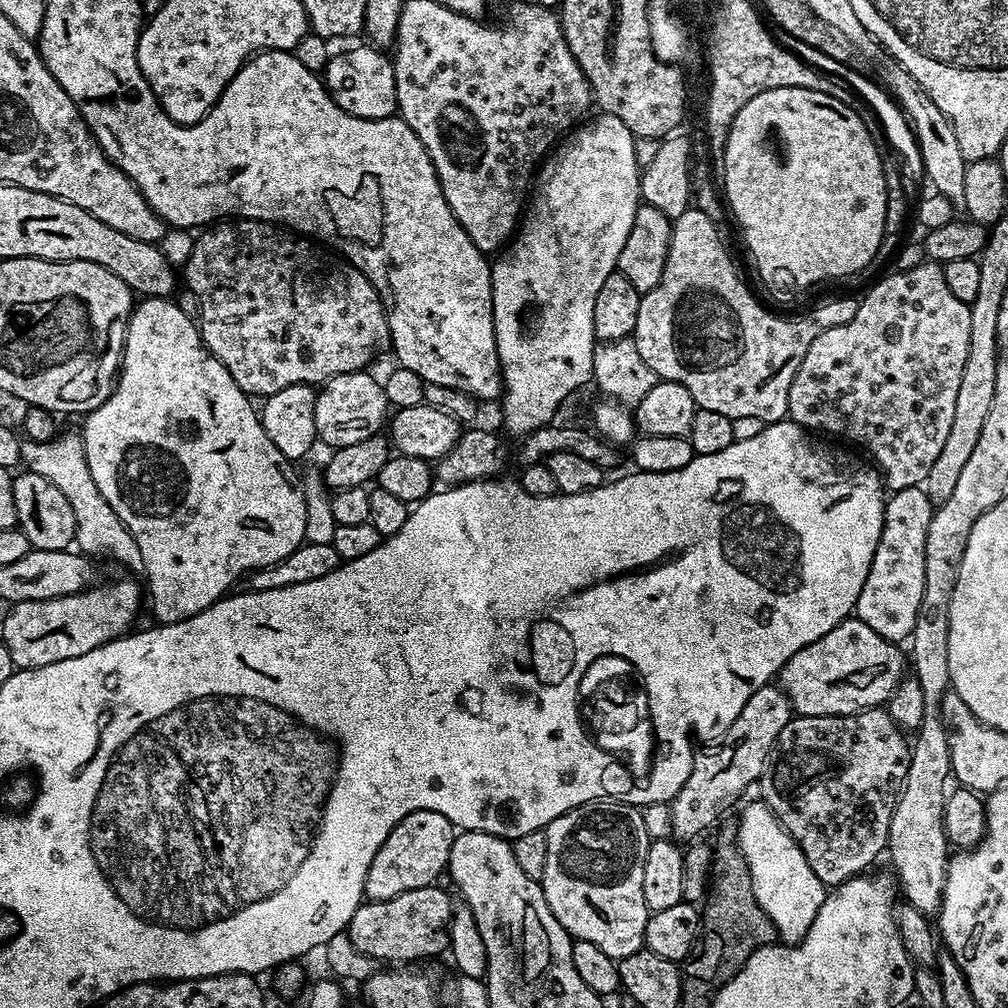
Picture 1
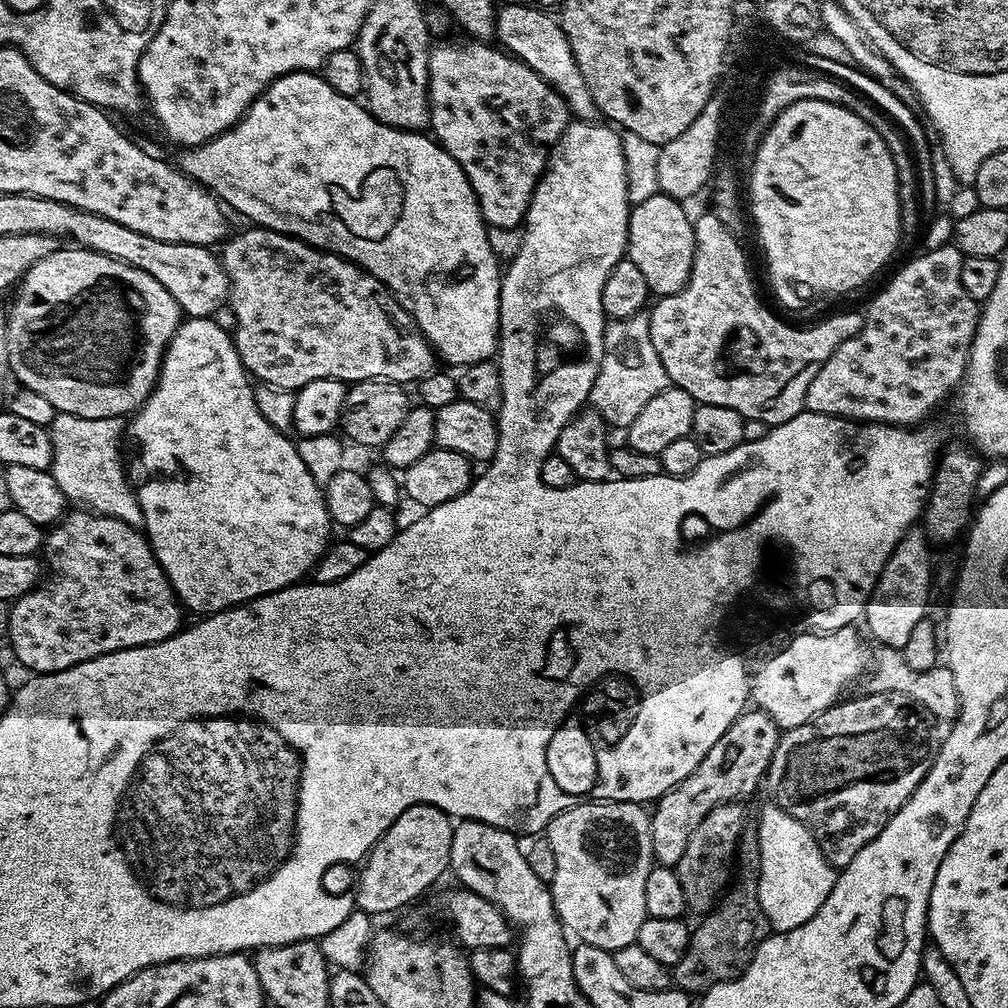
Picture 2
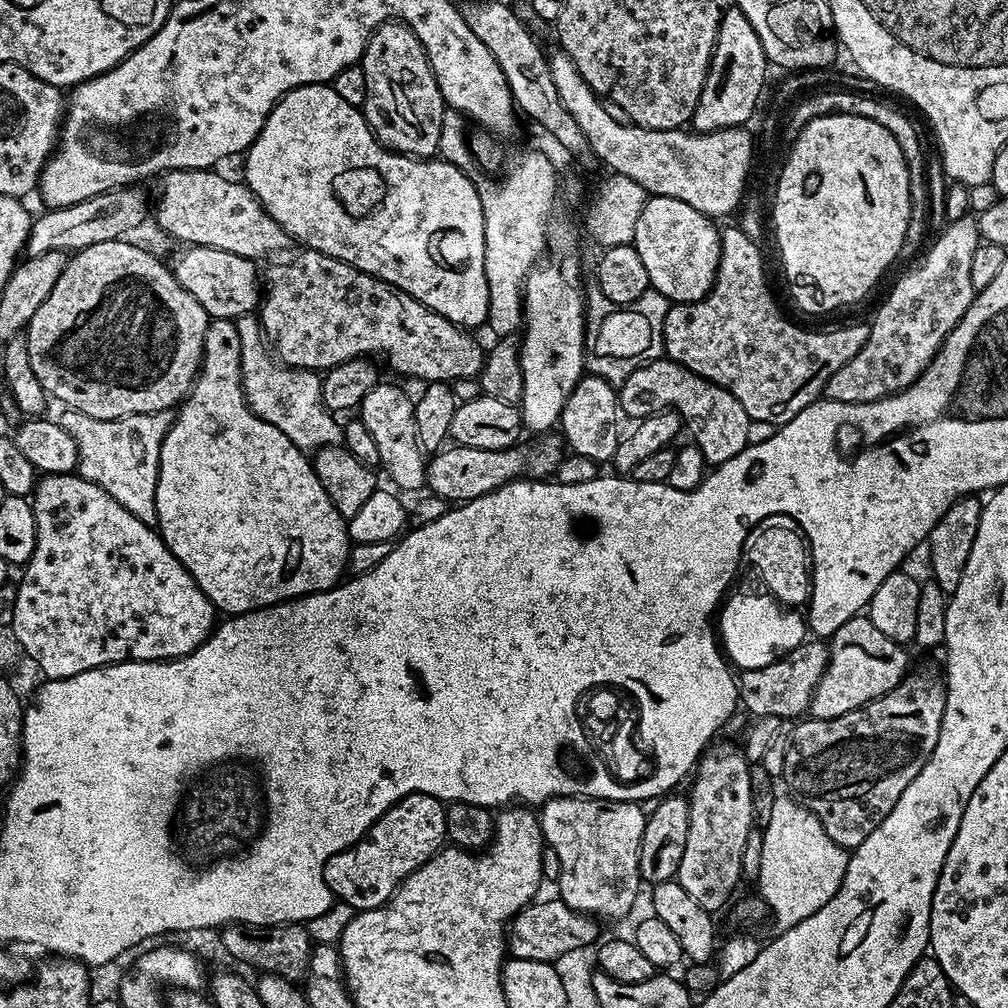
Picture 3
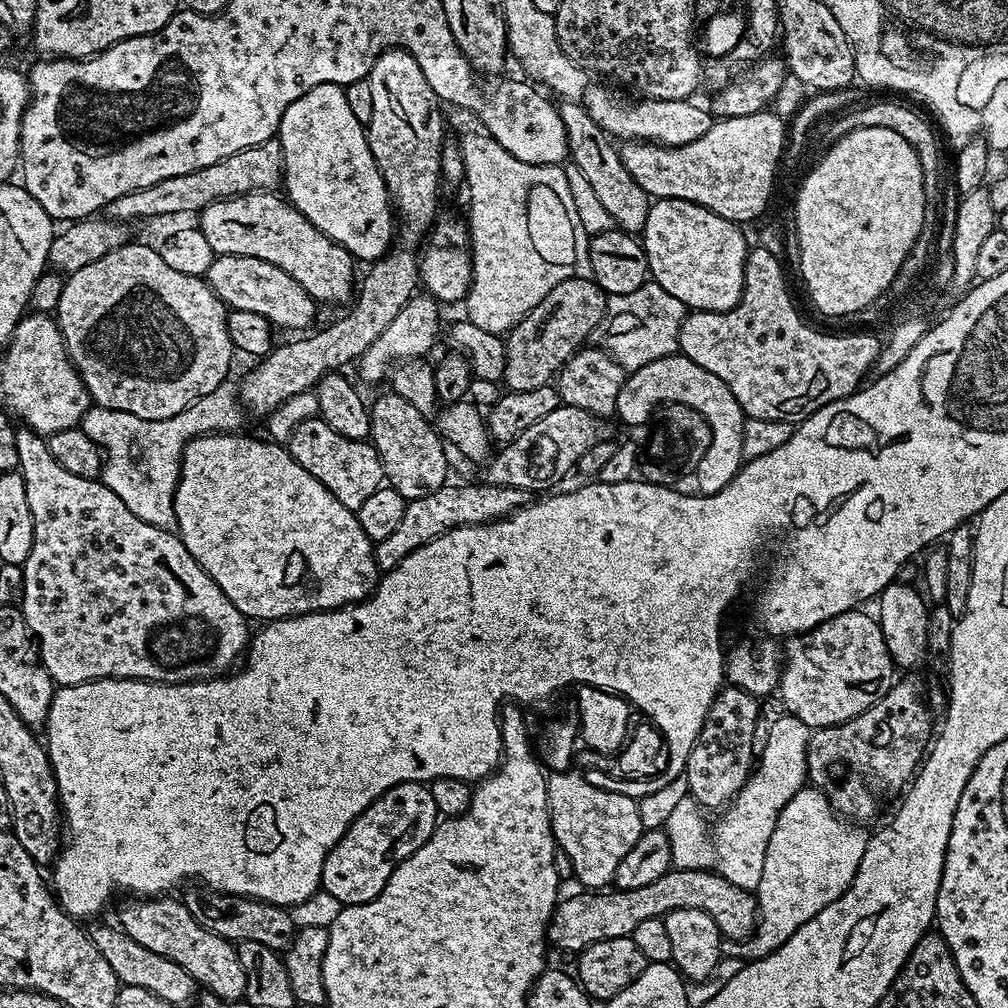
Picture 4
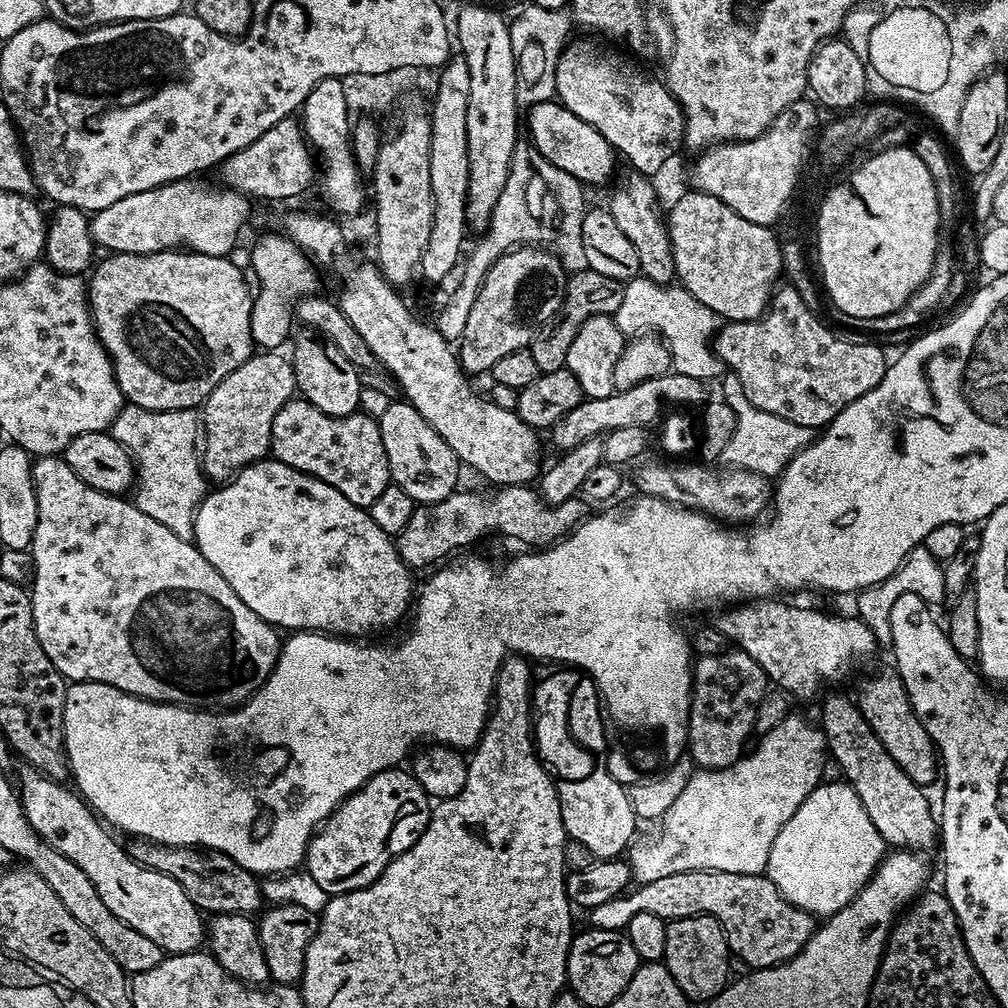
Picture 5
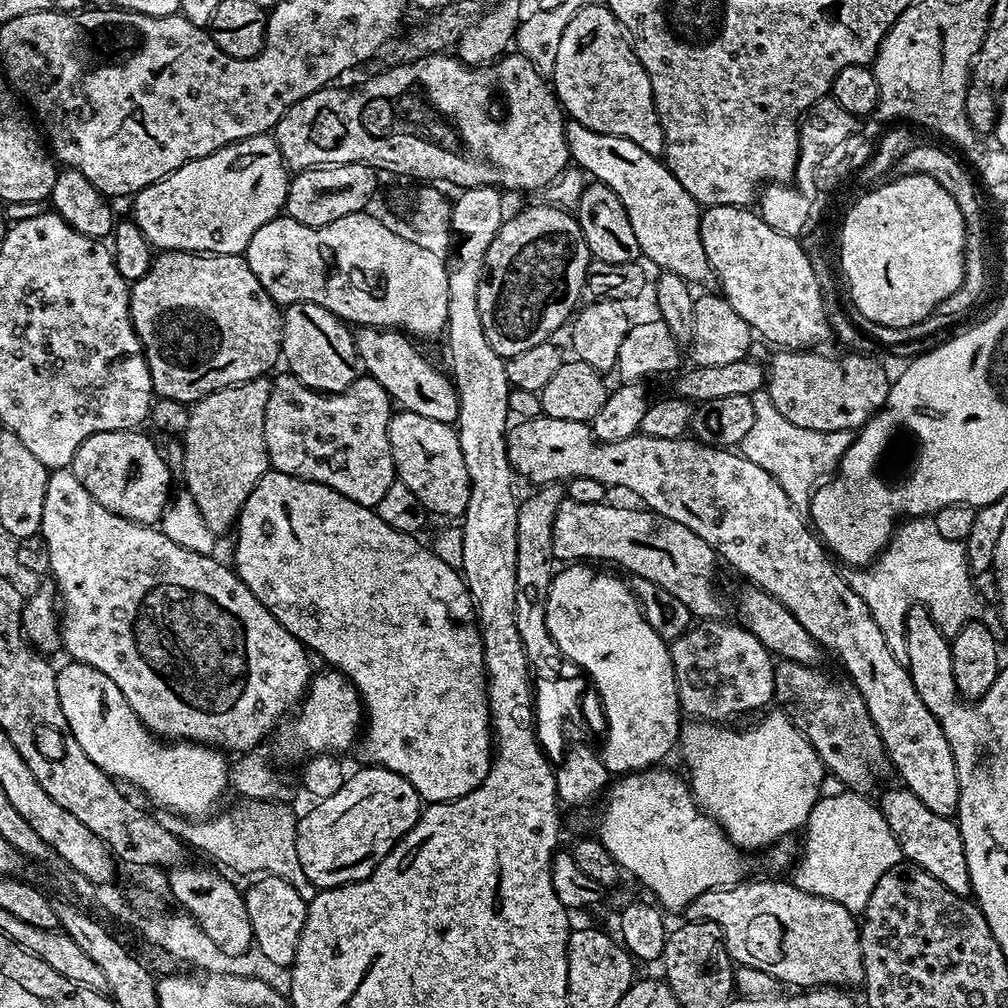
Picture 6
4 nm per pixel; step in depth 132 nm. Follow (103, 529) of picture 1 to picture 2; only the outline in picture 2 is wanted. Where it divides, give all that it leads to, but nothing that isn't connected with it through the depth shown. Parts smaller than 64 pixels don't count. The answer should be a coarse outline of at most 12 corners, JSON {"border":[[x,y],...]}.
{"border":[[57,412],[52,467],[65,501],[140,530],[121,417]]}

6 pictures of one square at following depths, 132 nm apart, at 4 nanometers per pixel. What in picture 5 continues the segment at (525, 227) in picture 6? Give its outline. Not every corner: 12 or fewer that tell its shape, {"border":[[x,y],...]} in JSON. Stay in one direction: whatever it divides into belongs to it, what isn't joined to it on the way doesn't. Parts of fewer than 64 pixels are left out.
{"border":[[544,246],[499,256],[458,341],[491,373],[560,310],[566,269]]}

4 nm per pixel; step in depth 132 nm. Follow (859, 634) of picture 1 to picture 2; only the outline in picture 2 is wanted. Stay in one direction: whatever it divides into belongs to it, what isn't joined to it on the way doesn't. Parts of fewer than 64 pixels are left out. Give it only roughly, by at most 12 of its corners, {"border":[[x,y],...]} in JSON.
{"border":[[849,626],[801,632],[751,677],[777,728],[839,704],[870,668]]}

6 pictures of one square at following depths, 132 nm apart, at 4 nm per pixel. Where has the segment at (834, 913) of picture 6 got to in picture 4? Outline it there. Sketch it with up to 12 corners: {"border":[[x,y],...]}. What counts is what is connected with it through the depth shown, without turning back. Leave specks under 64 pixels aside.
{"border":[[713,871],[557,903],[548,944],[573,954],[683,908],[751,936],[758,905]]}

